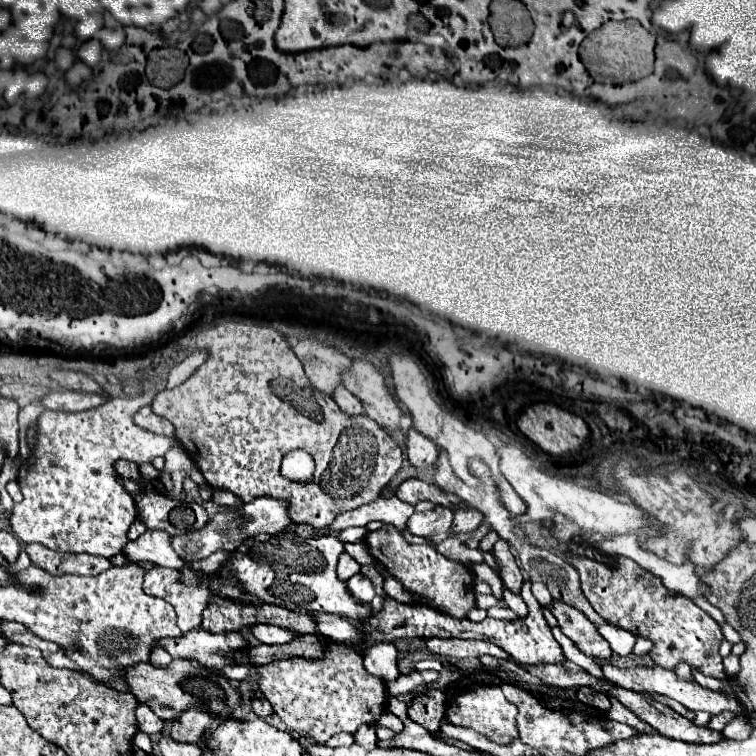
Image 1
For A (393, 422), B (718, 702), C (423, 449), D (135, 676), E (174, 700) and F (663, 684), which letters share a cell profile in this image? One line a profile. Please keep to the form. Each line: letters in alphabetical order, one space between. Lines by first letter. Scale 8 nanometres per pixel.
A
B F
C
D E

